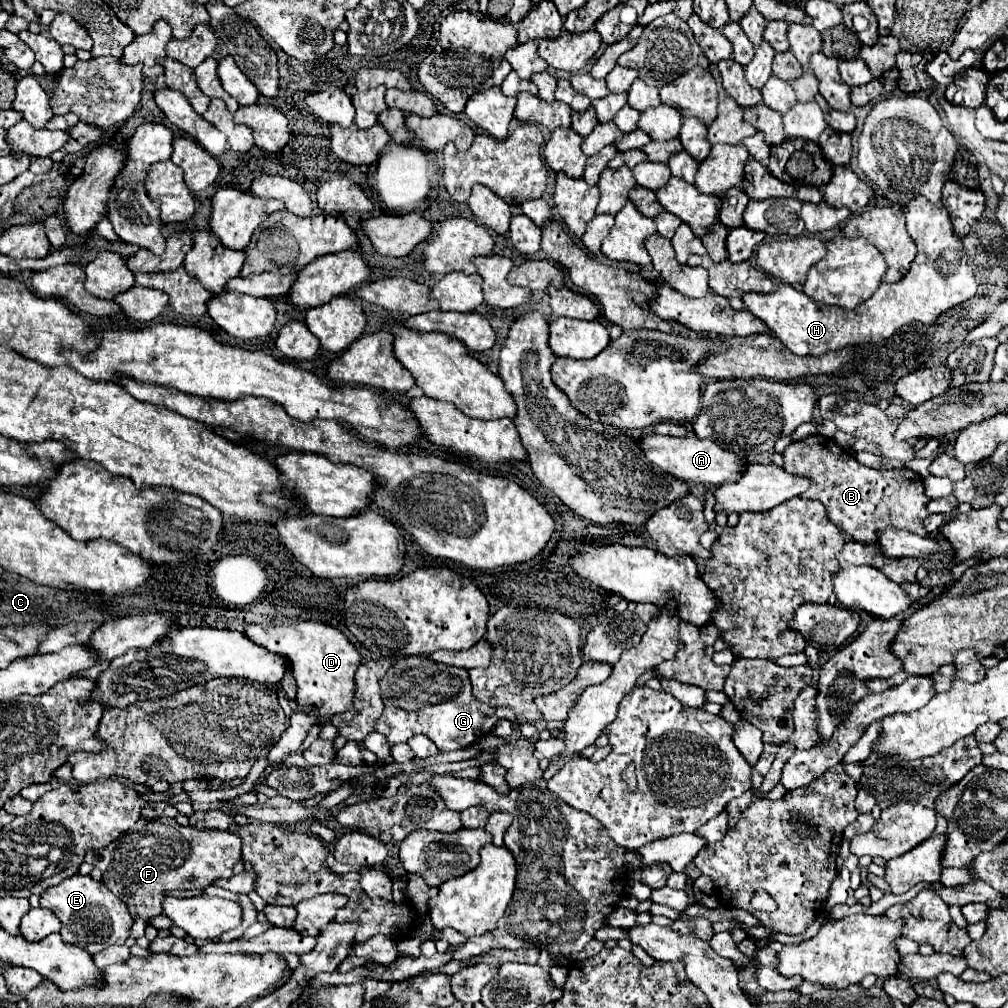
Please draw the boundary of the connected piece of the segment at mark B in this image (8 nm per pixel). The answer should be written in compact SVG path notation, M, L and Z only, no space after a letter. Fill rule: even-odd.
M792 442L784 452L784 470L798 476L808 476L812 486L804 492L806 500L820 500L826 506L828 518L842 532L860 542L876 542L876 536L886 526L902 528L918 536L926 536L922 526L928 516L922 478L910 468L868 468L844 452L836 442Z

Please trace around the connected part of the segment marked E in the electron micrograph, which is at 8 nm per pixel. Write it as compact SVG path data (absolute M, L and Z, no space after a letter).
M70 876L68 880L52 886L40 894L40 906L52 910L62 922L60 936L66 944L84 948L88 954L96 954L112 944L124 944L130 936L130 928L134 924L126 904L108 892L102 882L92 880L92 876Z

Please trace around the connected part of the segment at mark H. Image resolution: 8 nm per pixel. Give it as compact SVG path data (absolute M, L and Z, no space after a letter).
M924 198L912 200L904 208L906 228L918 246L918 254L910 264L906 276L892 284L882 284L874 298L860 304L856 310L820 306L808 300L804 292L790 284L780 284L774 294L748 294L744 296L746 308L758 316L770 332L782 340L786 348L794 354L818 356L830 350L840 350L846 346L860 346L868 342L882 342L890 338L898 328L912 322L932 324L948 308L970 300L970 274L968 258L964 256L962 242L952 232L948 212L944 208L932 206Z

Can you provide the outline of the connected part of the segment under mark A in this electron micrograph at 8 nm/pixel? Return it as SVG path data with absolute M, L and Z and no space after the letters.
M648 434L644 442L640 442L640 448L644 450L646 458L664 468L666 472L672 472L672 476L686 480L688 484L704 484L704 486L720 486L728 482L740 480L740 476L746 470L746 460L742 460L738 454L728 452L720 448L710 438L698 438L698 436L686 436L686 438L670 438L670 436L656 436Z

